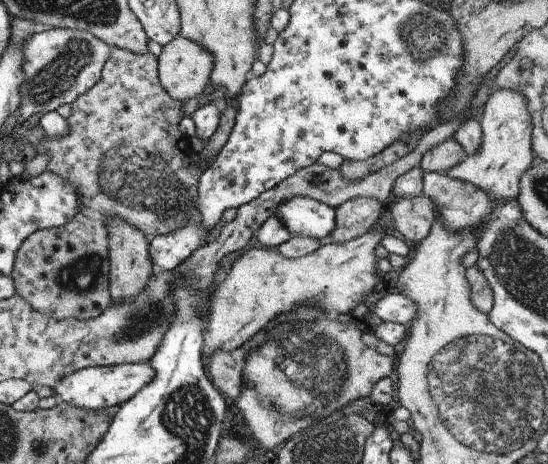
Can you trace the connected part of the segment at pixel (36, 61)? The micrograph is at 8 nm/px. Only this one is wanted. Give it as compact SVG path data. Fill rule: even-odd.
M44 28L19 44L25 62L21 64L23 82L19 86L19 106L16 113L23 118L31 114L55 111L61 104L73 102L85 94L101 78L101 68L109 58L105 42L85 31L65 28Z

